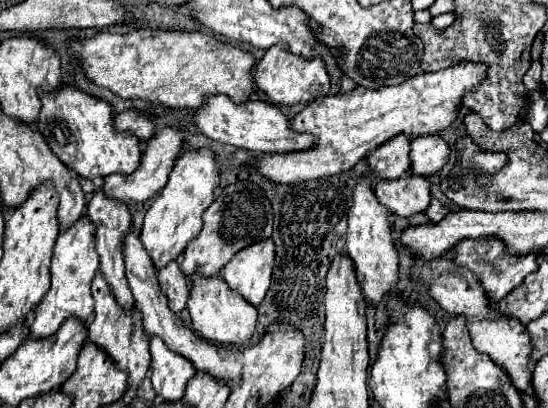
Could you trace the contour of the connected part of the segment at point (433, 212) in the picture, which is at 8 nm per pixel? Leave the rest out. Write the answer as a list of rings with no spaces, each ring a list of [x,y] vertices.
[[[433,198],[433,200],[431,200],[431,204],[429,204],[429,208],[425,210],[425,216],[429,216],[429,220],[431,220],[431,222],[437,222],[437,220],[441,220],[447,212],[449,212],[449,208],[447,208],[447,206],[443,206],[437,198]]]

